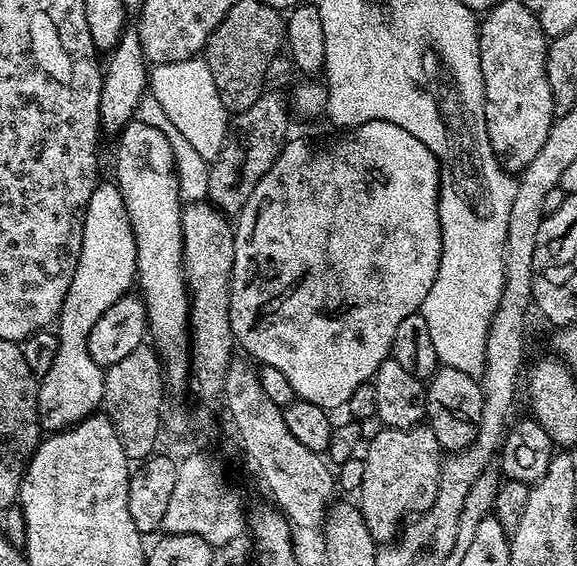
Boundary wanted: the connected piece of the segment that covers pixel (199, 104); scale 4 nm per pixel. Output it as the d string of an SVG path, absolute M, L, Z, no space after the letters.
M206 58L154 64L149 71L149 94L157 99L177 133L181 133L203 159L210 161L221 153L229 112L221 105L221 97L217 97L217 85L213 85L213 73L209 73Z

